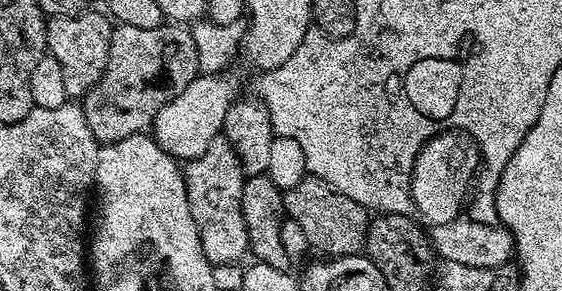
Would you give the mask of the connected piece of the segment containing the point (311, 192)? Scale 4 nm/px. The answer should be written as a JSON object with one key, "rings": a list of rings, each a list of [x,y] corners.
{"rings":[[[306,176],[297,187],[287,191],[282,198],[282,208],[285,215],[302,228],[305,240],[323,257],[356,256],[365,249],[367,211],[316,177]]]}

